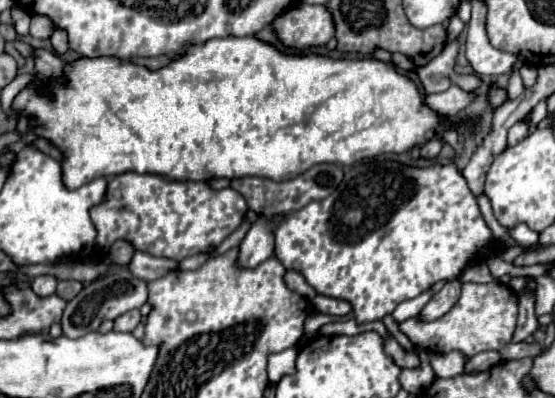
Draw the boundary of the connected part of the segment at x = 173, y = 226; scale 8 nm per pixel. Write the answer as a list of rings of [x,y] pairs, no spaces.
[[[126,172],[126,174],[118,174],[118,176],[108,180],[106,198],[104,198],[104,202],[90,208],[90,216],[92,216],[92,222],[98,230],[98,236],[94,240],[94,248],[102,250],[104,254],[108,254],[110,246],[116,240],[126,240],[140,252],[180,262],[188,256],[218,248],[226,236],[230,236],[236,228],[240,228],[248,220],[246,218],[248,204],[232,188],[214,190],[206,182],[174,182],[174,180],[162,178],[158,174]]]

